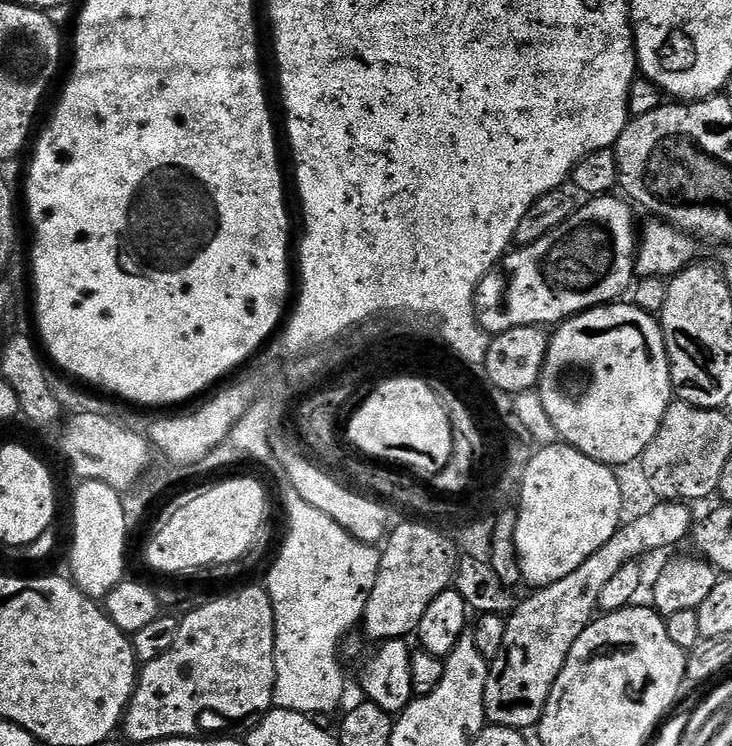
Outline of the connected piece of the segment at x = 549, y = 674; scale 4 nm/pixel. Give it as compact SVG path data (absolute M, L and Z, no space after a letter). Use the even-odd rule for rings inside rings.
M669 500L667 502L653 503L653 508L649 512L644 512L641 516L636 516L632 521L621 523L620 529L602 546L602 550L594 550L574 574L566 574L553 584L547 584L544 588L535 589L525 600L521 599L516 607L512 609L507 617L506 638L502 638L502 650L498 650L496 657L491 660L488 666L488 677L486 678L486 694L484 695L484 715L489 725L497 728L514 728L517 730L535 729L540 723L546 702L550 698L550 690L562 674L562 666L566 666L566 658L578 642L582 630L591 624L597 615L600 606L600 595L605 588L606 582L622 570L622 566L639 561L639 556L648 556L651 552L660 552L663 548L672 548L675 544L680 544L689 539L694 527L692 512L687 503L679 500Z

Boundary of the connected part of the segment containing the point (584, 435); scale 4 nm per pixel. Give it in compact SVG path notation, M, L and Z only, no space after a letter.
M613 302L563 321L551 333L538 391L563 443L609 466L639 461L654 434L658 434L658 426L662 426L662 418L674 400L670 362L659 319L646 314L637 304Z

